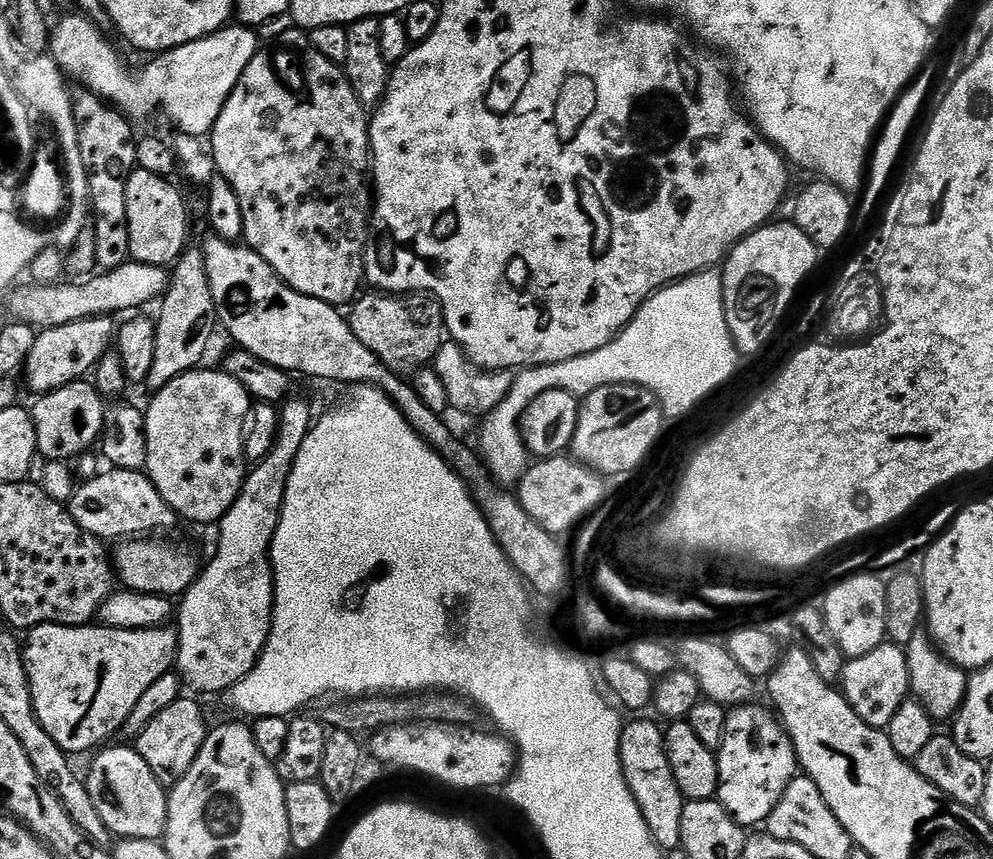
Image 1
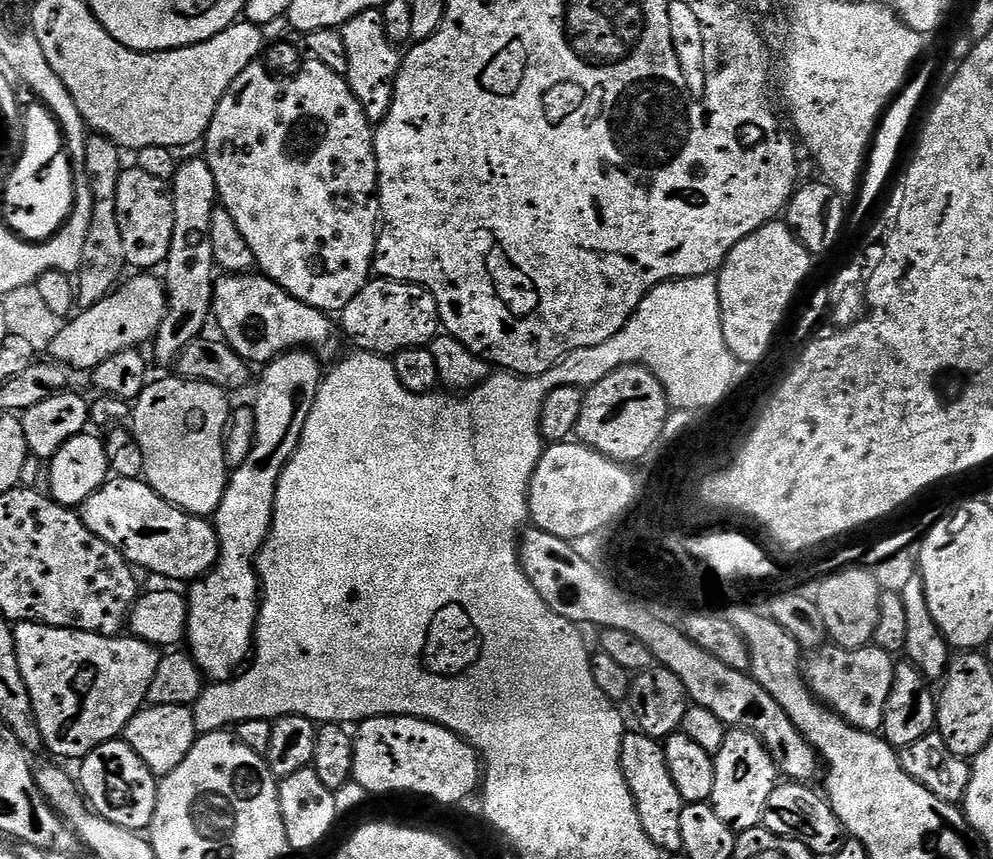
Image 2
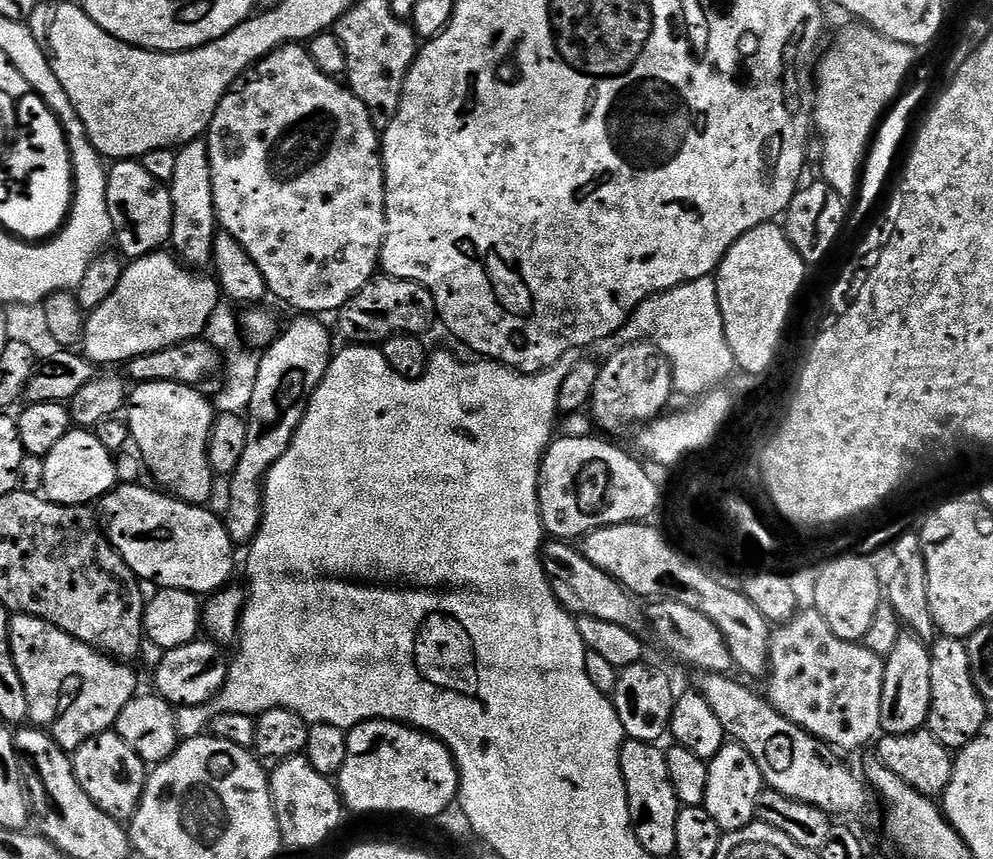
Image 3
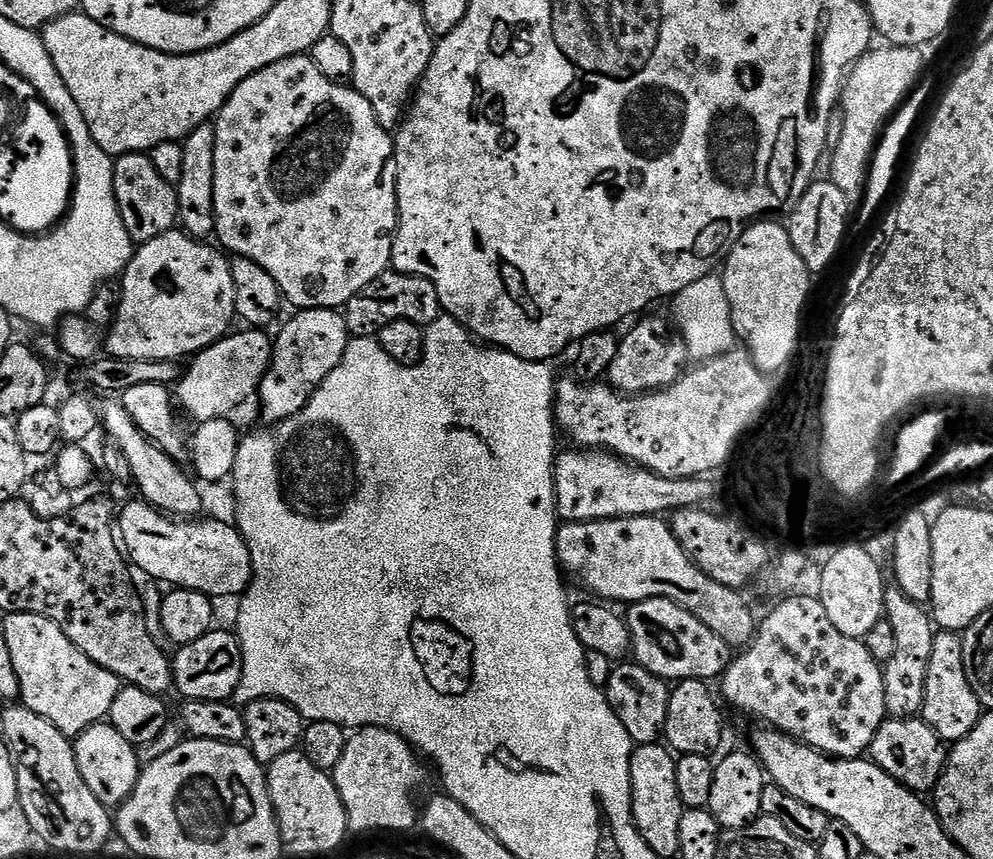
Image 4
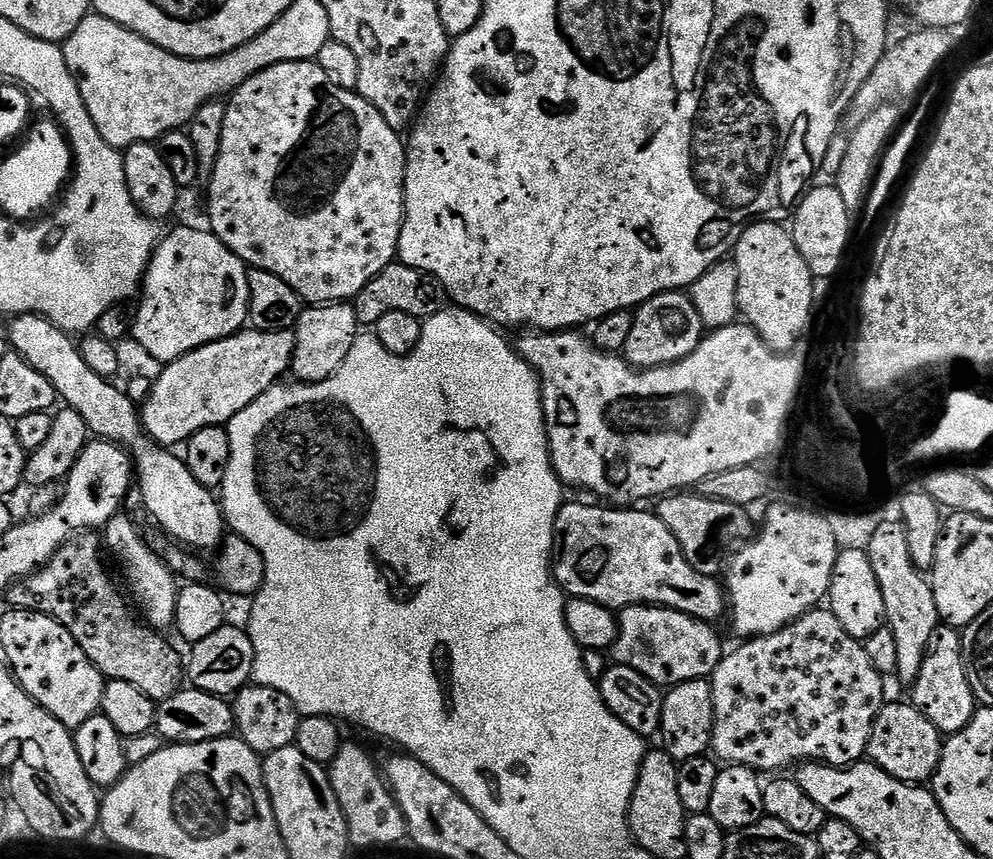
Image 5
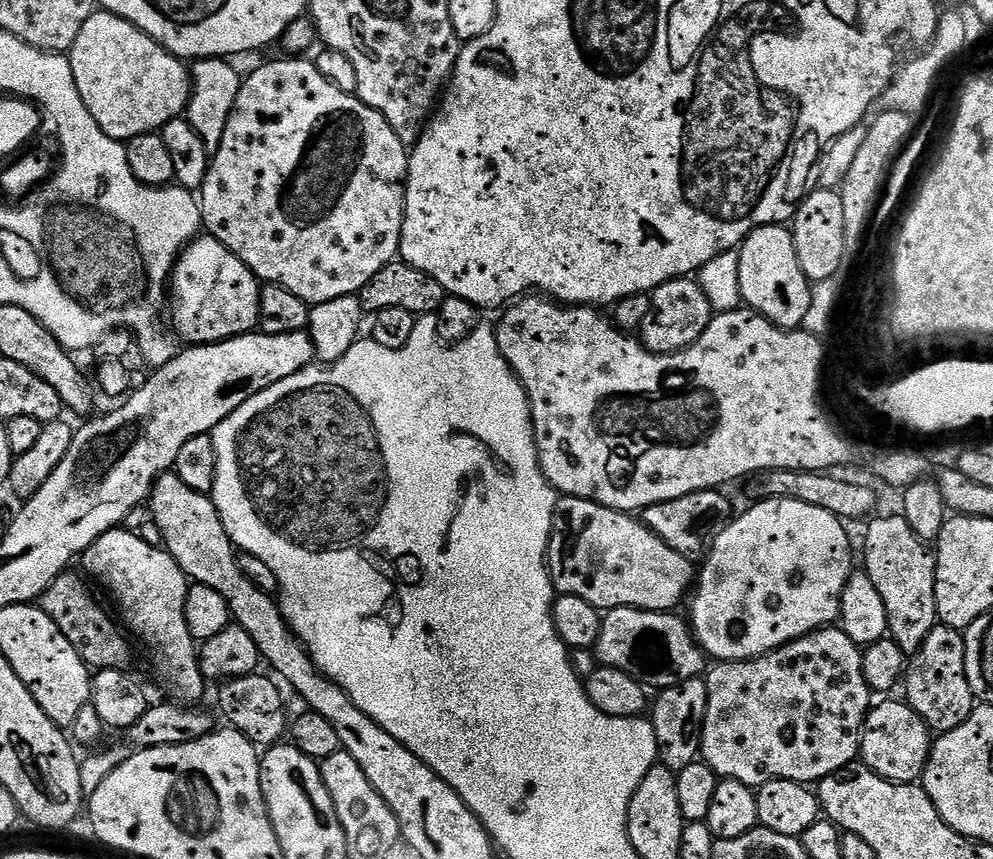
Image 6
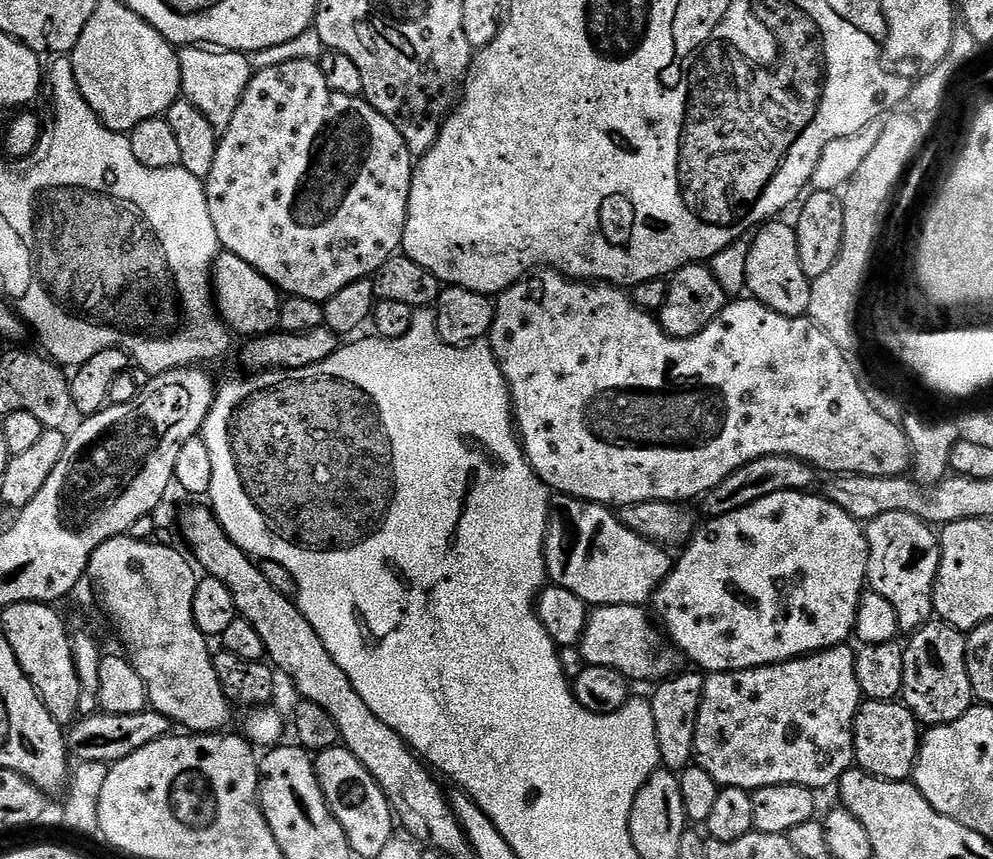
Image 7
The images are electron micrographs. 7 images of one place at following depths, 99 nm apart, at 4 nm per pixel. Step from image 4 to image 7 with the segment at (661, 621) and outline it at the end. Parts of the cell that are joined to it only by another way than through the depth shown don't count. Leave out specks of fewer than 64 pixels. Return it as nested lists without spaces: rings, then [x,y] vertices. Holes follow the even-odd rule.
[[[601,604],[593,607],[578,645],[586,664],[593,668],[615,668],[632,682],[659,682],[677,675],[682,668],[680,649],[668,639],[663,627],[644,611],[639,604]]]

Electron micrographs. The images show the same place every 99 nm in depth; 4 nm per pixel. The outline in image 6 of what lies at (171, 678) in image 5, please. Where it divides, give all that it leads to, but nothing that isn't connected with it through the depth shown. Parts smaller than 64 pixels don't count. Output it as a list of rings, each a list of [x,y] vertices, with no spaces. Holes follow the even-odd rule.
[[[75,571],[63,572],[42,595],[38,601],[47,616],[56,623],[58,630],[78,650],[89,669],[102,668],[127,669],[132,660],[132,648],[126,637],[120,633],[121,625],[108,617],[108,612],[96,601],[94,593],[88,589],[89,581],[83,575],[75,576]]]

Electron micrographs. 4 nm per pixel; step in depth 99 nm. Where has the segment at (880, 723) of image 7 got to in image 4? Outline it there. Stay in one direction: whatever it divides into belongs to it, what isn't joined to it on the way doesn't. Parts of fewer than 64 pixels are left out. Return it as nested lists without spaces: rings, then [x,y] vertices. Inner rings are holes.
[[[922,718],[911,720],[885,719],[884,725],[874,734],[874,742],[870,749],[873,764],[904,784],[911,792],[917,794],[931,793],[944,775],[946,763],[946,744],[932,727]]]

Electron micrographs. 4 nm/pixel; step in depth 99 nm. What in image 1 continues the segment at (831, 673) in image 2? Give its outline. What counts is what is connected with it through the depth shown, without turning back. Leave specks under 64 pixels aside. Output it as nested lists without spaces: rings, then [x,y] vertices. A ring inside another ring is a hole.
[[[885,642],[870,654],[853,656],[843,665],[838,679],[839,687],[848,699],[848,704],[872,728],[887,729],[890,718],[902,706],[902,702],[909,699],[908,671],[906,670],[906,654],[899,644]]]

